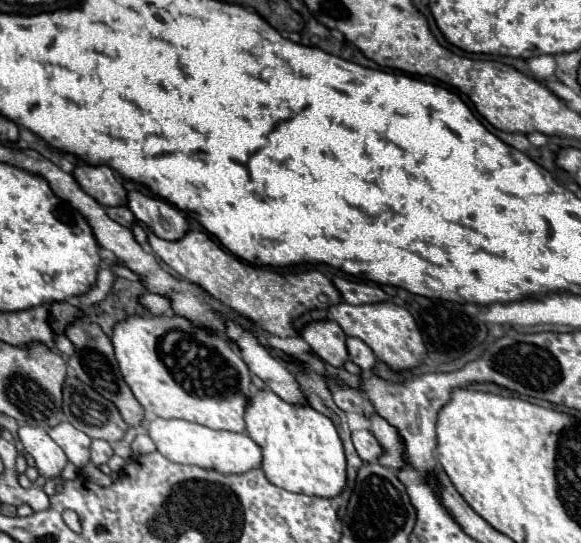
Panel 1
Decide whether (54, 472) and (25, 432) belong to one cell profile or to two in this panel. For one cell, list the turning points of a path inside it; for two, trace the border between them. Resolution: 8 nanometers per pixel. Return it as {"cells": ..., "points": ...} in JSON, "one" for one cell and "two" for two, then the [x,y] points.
{"cells":"one","points":[[52,457]]}

